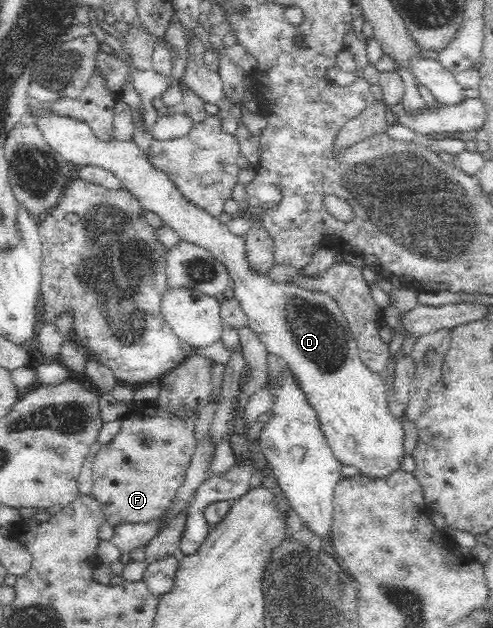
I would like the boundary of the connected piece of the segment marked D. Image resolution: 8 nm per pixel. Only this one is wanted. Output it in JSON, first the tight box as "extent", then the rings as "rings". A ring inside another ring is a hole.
{"extent":[34,115,404,479],"rings":[[[57,115],[34,117],[46,143],[60,154],[70,165],[101,167],[111,171],[121,187],[130,192],[140,203],[145,213],[157,215],[168,229],[172,229],[181,241],[192,243],[198,247],[210,250],[215,259],[223,263],[230,274],[229,295],[238,300],[248,318],[250,329],[264,342],[270,353],[286,361],[288,367],[296,374],[308,402],[317,412],[321,431],[328,442],[334,458],[340,465],[356,467],[362,476],[372,479],[386,479],[400,470],[404,456],[403,423],[395,419],[387,405],[386,381],[384,375],[373,374],[362,362],[359,356],[357,341],[349,328],[338,304],[327,295],[313,294],[289,283],[272,283],[267,275],[256,275],[249,271],[245,258],[245,241],[243,236],[230,232],[226,224],[218,218],[208,215],[199,207],[193,206],[176,190],[173,181],[168,176],[150,165],[145,152],[140,150],[134,141],[104,143],[93,136],[92,130],[84,122]]]}

